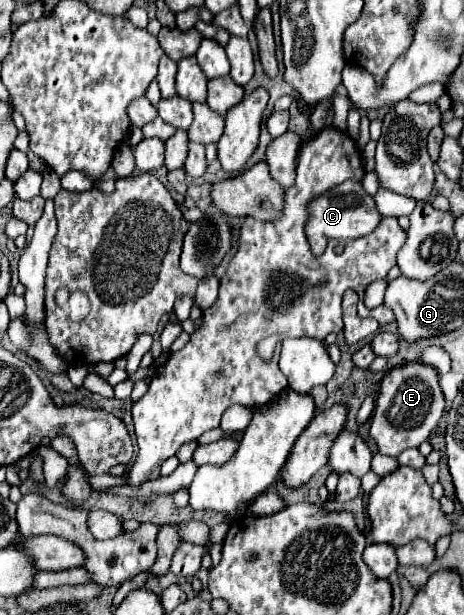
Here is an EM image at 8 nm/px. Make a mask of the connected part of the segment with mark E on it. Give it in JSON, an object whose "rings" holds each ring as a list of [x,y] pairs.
{"rings":[[[407,362],[399,368],[393,368],[379,384],[379,394],[375,400],[375,412],[369,418],[369,436],[379,448],[379,454],[397,458],[407,448],[419,448],[445,410],[445,398],[439,386],[439,376],[431,366],[417,362]]]}

